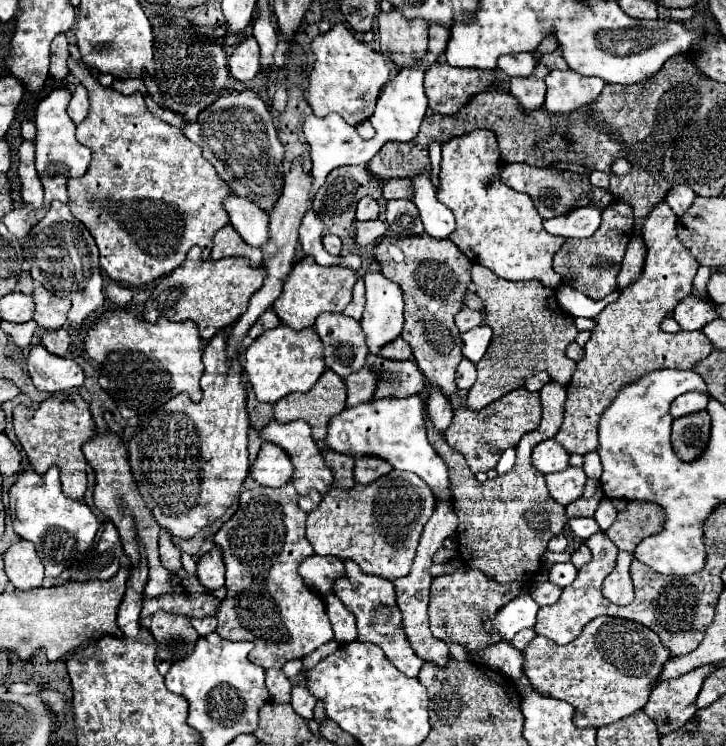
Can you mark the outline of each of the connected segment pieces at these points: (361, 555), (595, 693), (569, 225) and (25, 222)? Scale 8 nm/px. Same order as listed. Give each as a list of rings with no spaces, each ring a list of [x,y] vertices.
[[[391,470],[373,484],[355,486],[349,492],[331,488],[321,504],[309,512],[307,540],[321,556],[349,558],[357,562],[365,574],[393,582],[411,570],[423,526],[431,518],[433,508],[433,492],[417,474]]]
[[[613,616],[591,620],[569,644],[559,646],[545,636],[535,636],[523,654],[523,674],[539,694],[565,700],[575,708],[573,722],[579,728],[601,728],[643,710],[663,664],[671,658],[659,636],[639,622]]]
[[[589,204],[585,208],[571,210],[565,216],[557,216],[547,220],[543,226],[549,234],[559,234],[565,238],[589,238],[601,224],[603,208],[597,204]]]
[[[23,204],[23,206],[11,210],[7,216],[3,216],[1,222],[7,226],[7,230],[13,236],[17,236],[21,240],[21,238],[25,238],[29,234],[29,230],[37,222],[37,218],[39,218],[37,216],[37,210],[33,210],[27,204]]]

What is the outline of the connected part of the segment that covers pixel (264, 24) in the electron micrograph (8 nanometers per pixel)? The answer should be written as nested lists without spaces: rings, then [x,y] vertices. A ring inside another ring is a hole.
[[[271,14],[259,16],[259,20],[253,26],[253,36],[261,46],[261,72],[267,74],[273,68],[273,52],[277,46],[277,34],[275,26],[271,24]]]

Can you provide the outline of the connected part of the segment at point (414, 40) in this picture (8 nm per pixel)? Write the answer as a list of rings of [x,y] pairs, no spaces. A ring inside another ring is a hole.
[[[397,8],[379,12],[379,44],[381,52],[389,56],[397,68],[417,64],[427,52],[427,22],[405,20]]]

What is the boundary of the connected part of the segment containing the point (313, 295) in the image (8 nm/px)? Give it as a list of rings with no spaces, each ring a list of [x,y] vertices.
[[[305,256],[299,260],[289,276],[285,278],[281,296],[273,302],[273,310],[279,316],[279,320],[293,328],[293,330],[303,330],[311,328],[315,324],[315,318],[321,312],[343,312],[345,306],[351,302],[351,290],[355,284],[355,276],[351,270],[345,268],[325,268],[319,266],[313,258]]]

